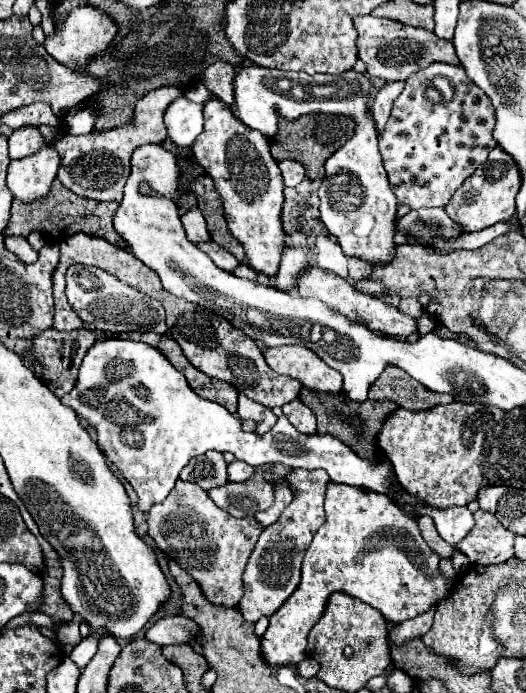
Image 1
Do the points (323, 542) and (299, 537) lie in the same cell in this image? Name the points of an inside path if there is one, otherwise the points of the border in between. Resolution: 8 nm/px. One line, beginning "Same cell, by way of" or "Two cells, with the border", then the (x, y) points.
Two cells, with the border (274, 613), (293, 595), (293, 592), (299, 585), (305, 552), (311, 545), (315, 534), (326, 520), (324, 501), (330, 481)

